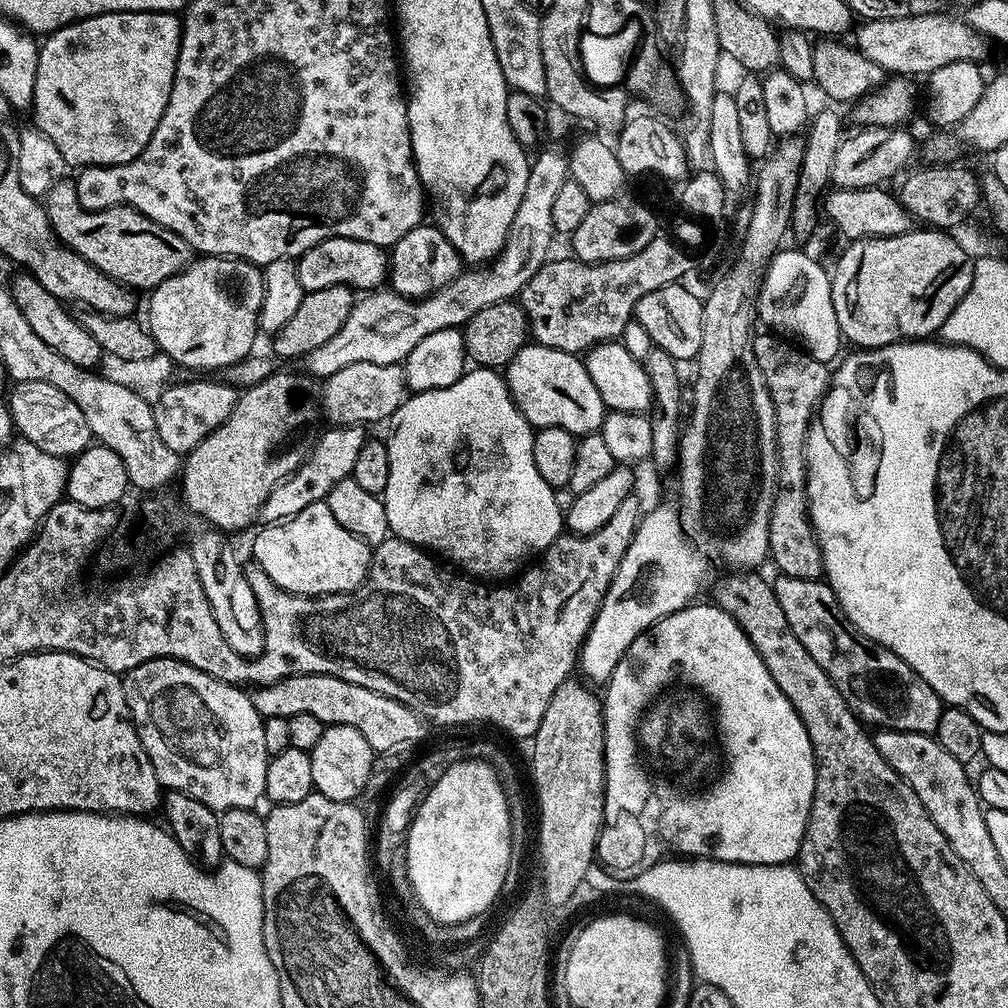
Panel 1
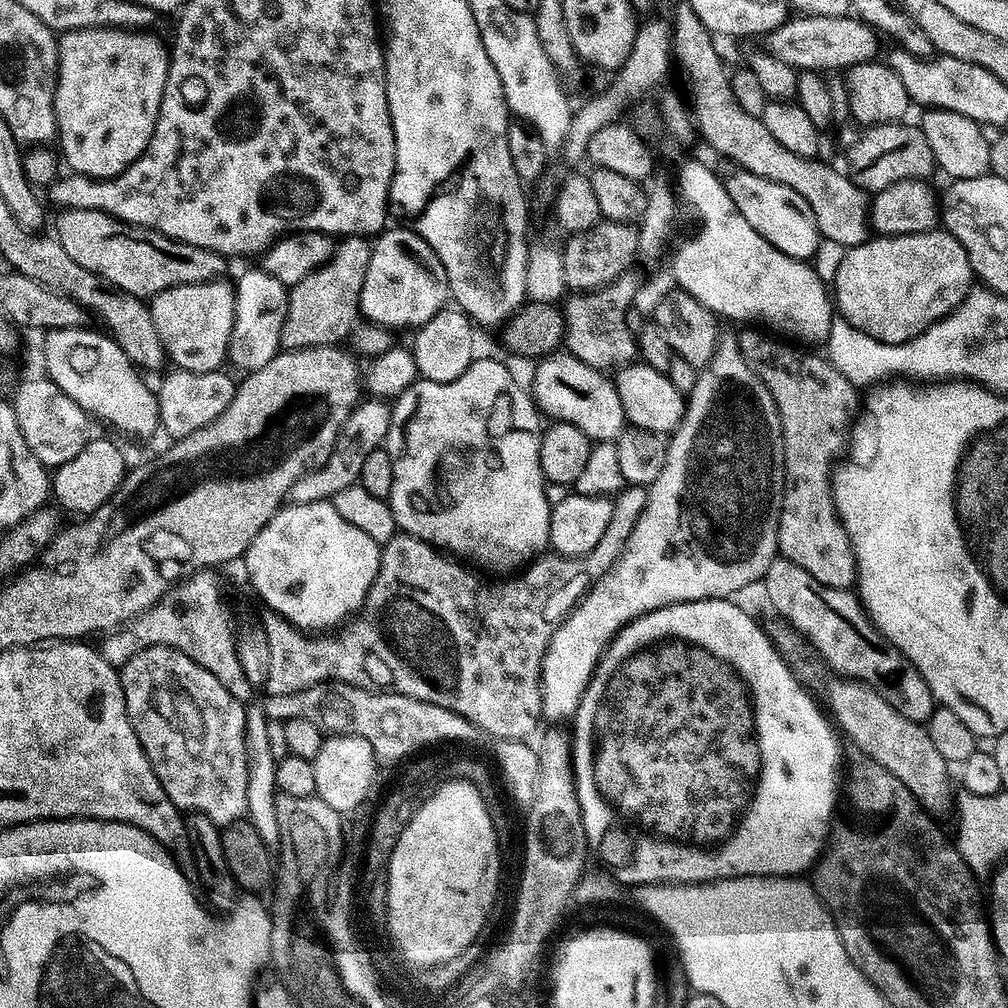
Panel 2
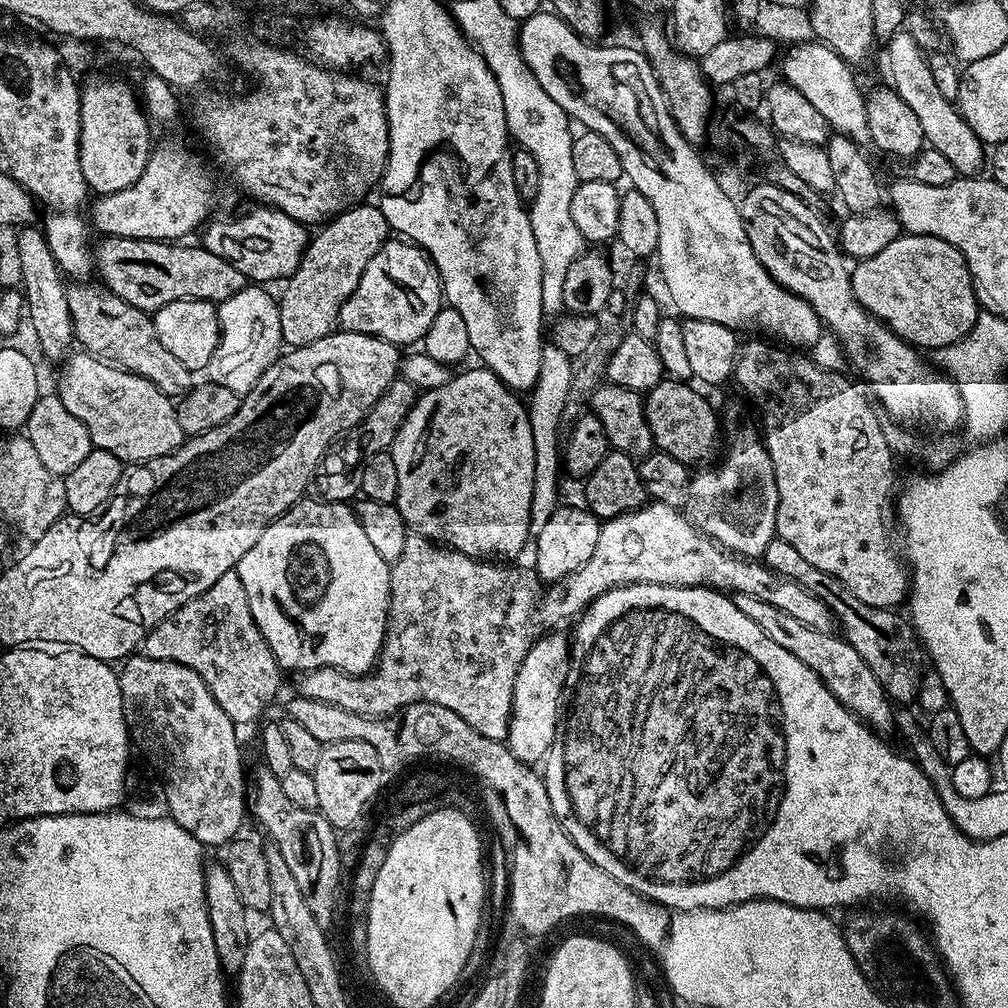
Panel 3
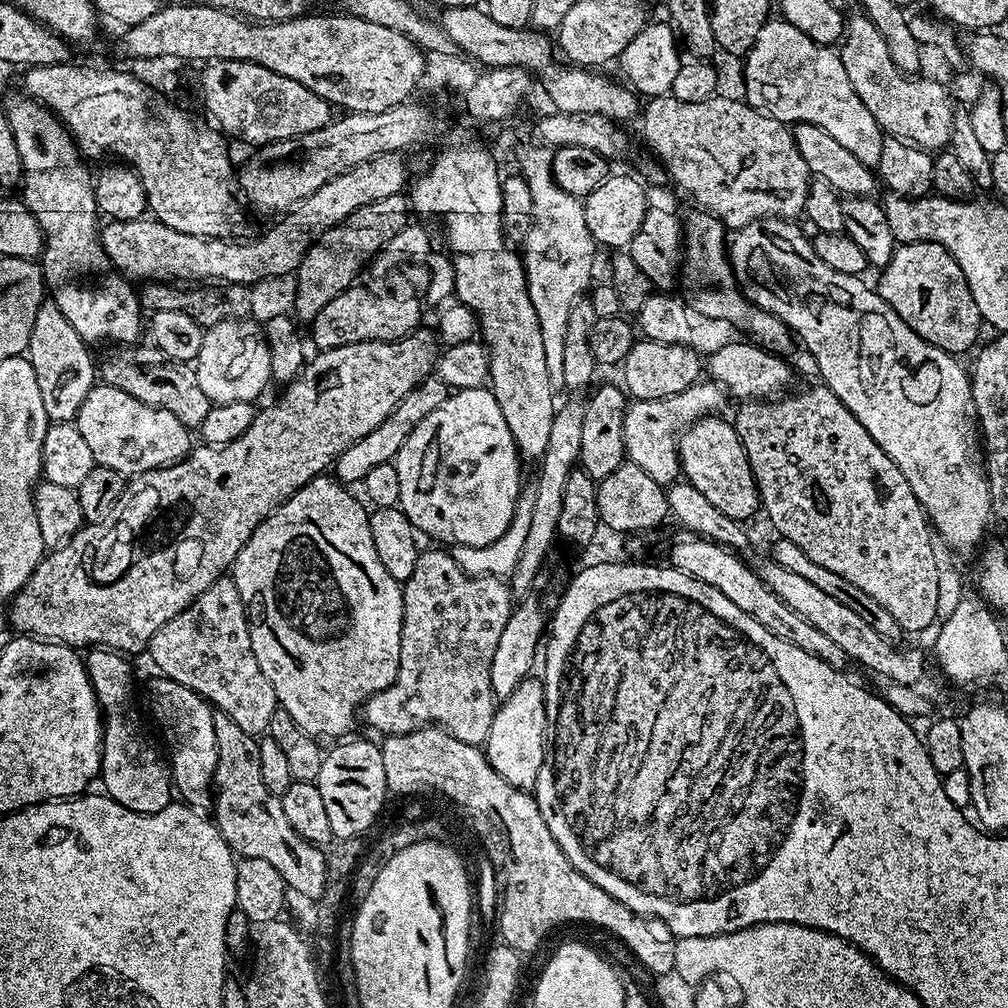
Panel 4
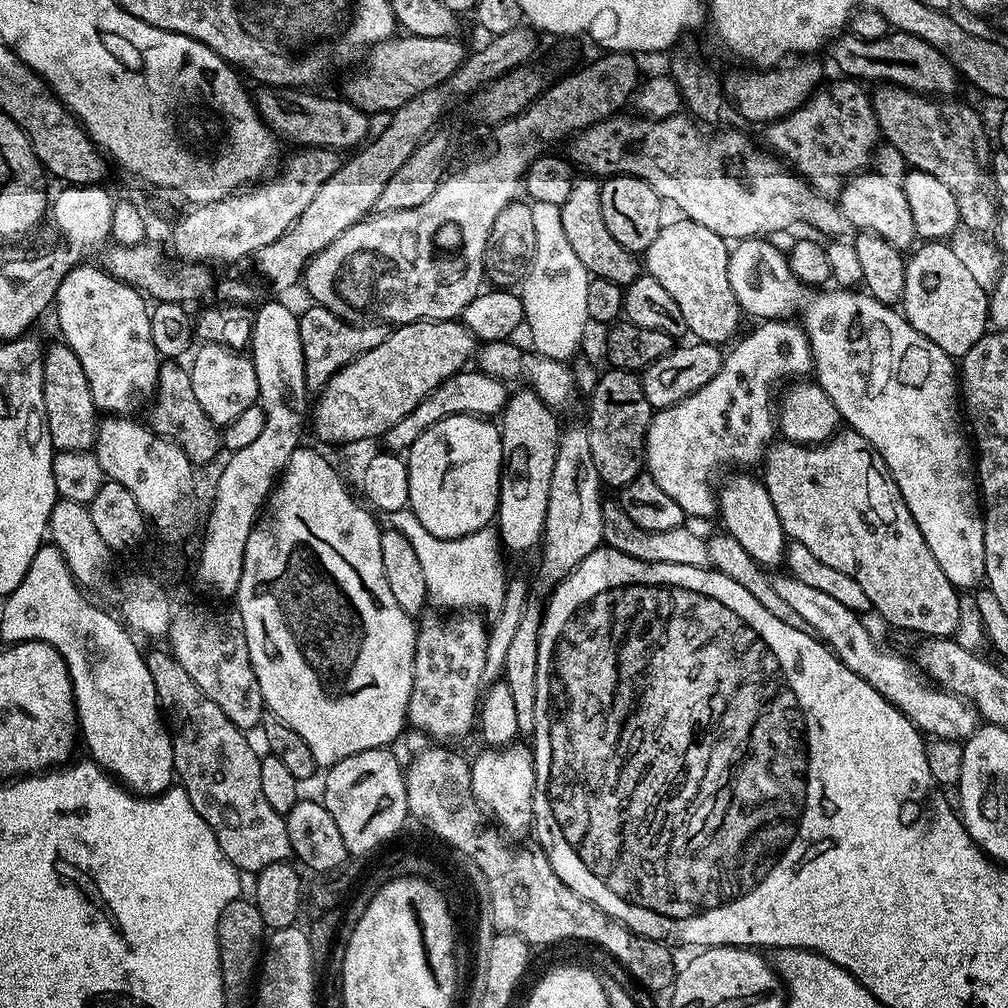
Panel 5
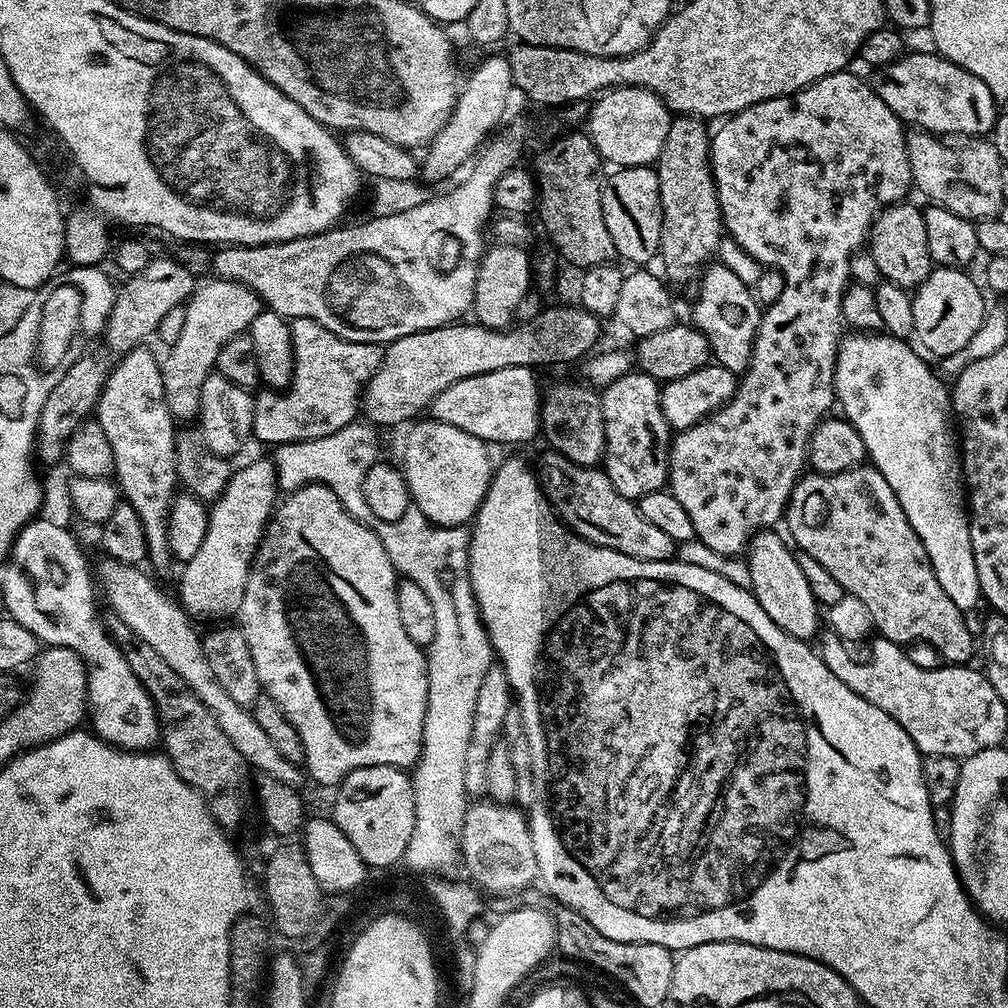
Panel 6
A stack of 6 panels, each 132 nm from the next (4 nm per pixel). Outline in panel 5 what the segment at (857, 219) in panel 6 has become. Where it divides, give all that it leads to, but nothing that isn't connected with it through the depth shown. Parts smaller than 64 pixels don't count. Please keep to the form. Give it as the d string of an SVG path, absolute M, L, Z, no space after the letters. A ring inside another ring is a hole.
M836 78L833 84L826 84L817 87L800 107L769 123L763 129L763 143L817 192L832 198L844 187L849 176L869 167L868 159L881 134L872 109L872 97L863 83ZM785 318L757 325L749 336L741 335L727 349L718 374L702 390L674 406L653 411L644 439L646 472L682 506L685 517L717 515L718 496L714 484L712 488L712 476L723 468L748 470L751 464L763 461L773 443L772 435L778 432L772 387L779 380L792 382L813 371L812 347L799 323Z

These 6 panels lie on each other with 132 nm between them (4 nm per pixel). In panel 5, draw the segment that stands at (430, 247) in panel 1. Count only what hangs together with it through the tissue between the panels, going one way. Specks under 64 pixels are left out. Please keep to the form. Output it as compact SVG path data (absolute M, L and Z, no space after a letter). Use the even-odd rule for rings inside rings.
M308 306L305 312L299 313L299 318L306 386L309 393L312 394L319 393L331 376L338 370L342 370L342 366L366 354L366 350L374 350L374 346L386 342L389 333L389 329L383 323L347 324L345 320L338 318L330 310L319 306Z

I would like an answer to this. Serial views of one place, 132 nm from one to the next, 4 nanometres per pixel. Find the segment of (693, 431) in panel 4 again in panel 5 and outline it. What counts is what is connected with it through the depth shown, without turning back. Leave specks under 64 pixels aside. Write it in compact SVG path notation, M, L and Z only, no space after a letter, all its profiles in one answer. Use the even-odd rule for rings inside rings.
M732 474L724 485L718 488L718 520L721 520L723 531L729 536L738 538L739 544L762 566L780 564L784 559L786 537L782 530L782 522L778 522L778 510L774 510L774 502L770 502L770 494L766 490L763 479L756 480L752 474Z

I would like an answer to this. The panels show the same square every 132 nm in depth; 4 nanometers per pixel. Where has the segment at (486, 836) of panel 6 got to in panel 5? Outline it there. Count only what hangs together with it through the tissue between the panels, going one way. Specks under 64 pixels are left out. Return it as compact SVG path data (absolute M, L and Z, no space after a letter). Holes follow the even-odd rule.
M513 742L505 748L485 747L484 752L478 753L476 761L473 759L470 764L474 798L509 837L520 836L527 828L529 831L533 827L532 807L536 785L534 758L531 747L527 743L520 743Z

